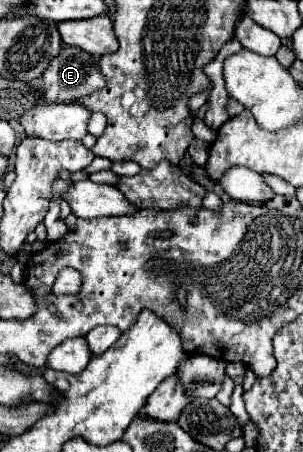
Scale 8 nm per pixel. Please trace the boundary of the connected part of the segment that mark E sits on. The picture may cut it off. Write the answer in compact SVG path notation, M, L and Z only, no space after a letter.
M65 45L61 49L61 55L57 55L57 59L53 59L53 63L49 63L49 67L39 77L33 107L57 105L57 103L73 103L73 101L79 101L85 95L91 95L93 91L103 89L107 79L105 79L105 75L101 75L97 63L99 63L97 55L89 55L87 51L81 51L79 47Z

